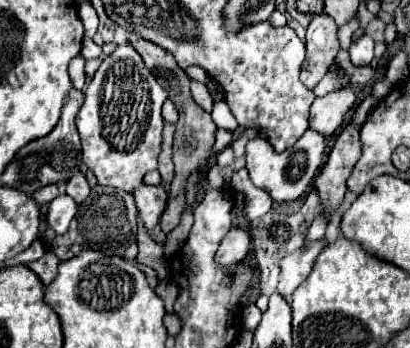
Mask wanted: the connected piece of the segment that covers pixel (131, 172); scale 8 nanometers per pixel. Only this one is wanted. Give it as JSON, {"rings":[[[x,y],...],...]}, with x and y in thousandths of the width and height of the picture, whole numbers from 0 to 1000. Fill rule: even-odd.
{"rings":[[[320,126],[285,132],[276,155],[256,161],[241,201],[222,224],[207,259],[207,299],[193,316],[188,374],[202,414],[202,466],[232,494],[237,523],[246,534],[290,540],[305,552],[324,552],[349,529],[349,506],[363,489],[383,489],[383,454],[393,443],[393,385],[398,385],[398,339],[393,305],[407,287],[407,264],[388,247],[368,201],[354,195],[349,167]]]}

